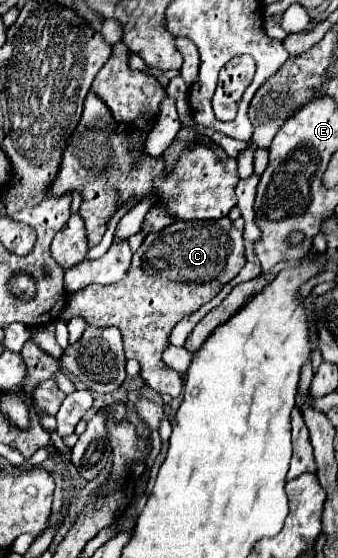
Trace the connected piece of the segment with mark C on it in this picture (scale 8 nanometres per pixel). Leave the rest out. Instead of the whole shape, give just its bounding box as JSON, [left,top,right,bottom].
[59,217,243,397]

